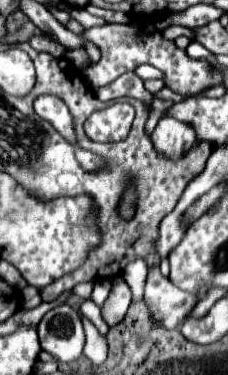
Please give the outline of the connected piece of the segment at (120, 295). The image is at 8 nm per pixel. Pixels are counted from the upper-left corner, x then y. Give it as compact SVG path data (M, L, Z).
M117 277L113 281L113 289L111 289L105 305L101 307L101 315L109 323L109 327L121 323L121 319L127 313L129 303L131 303L131 289L127 287L127 283L121 277Z

